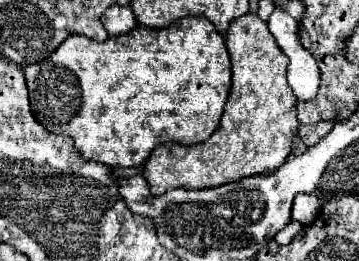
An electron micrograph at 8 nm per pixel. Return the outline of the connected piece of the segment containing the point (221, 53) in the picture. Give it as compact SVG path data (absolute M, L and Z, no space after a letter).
M186 16L182 20L172 22L166 28L136 26L134 30L130 30L126 34L110 36L106 42L96 42L96 40L90 40L86 36L74 34L72 38L66 38L66 42L62 46L58 46L58 50L50 58L46 58L46 60L42 60L38 64L28 66L24 70L24 74L26 74L26 86L30 90L32 114L44 128L48 128L54 134L70 134L74 138L76 150L86 160L100 162L100 164L106 164L110 168L136 168L136 166L144 166L144 162L148 160L150 152L156 146L160 146L160 144L166 144L166 142L174 142L174 144L182 144L182 146L202 144L218 128L218 122L220 122L220 116L222 116L222 108L224 108L224 104L228 100L228 92L230 92L232 70L230 70L230 56L228 56L226 44L224 44L222 36L216 32L214 24L210 20L206 20L206 18L202 18L202 16Z

